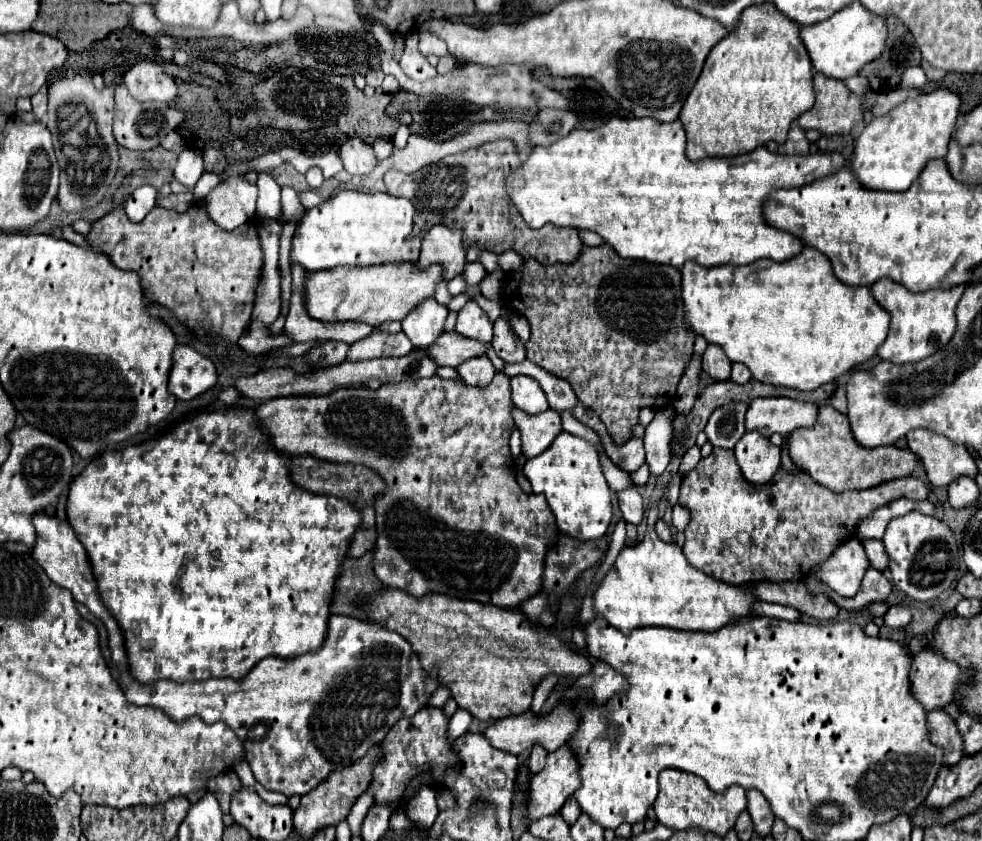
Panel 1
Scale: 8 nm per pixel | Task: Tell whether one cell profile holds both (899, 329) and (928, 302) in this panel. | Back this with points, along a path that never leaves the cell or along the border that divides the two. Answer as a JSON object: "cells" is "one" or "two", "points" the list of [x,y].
{"cells":"one","points":[[904,326],[914,320]]}

